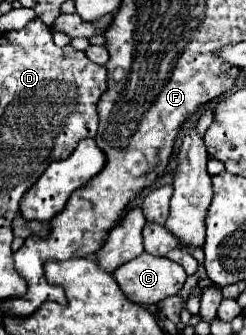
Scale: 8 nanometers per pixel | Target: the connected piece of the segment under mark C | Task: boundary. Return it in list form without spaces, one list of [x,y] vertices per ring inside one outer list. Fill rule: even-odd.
[[[143,252],[135,260],[119,266],[113,272],[113,278],[117,280],[117,284],[123,290],[127,300],[131,300],[135,304],[149,306],[149,304],[159,304],[161,300],[179,294],[183,284],[185,284],[185,280],[187,280],[187,274],[185,274],[185,270],[179,264],[171,262],[169,258],[159,258],[159,256],[151,256],[151,254]]]

